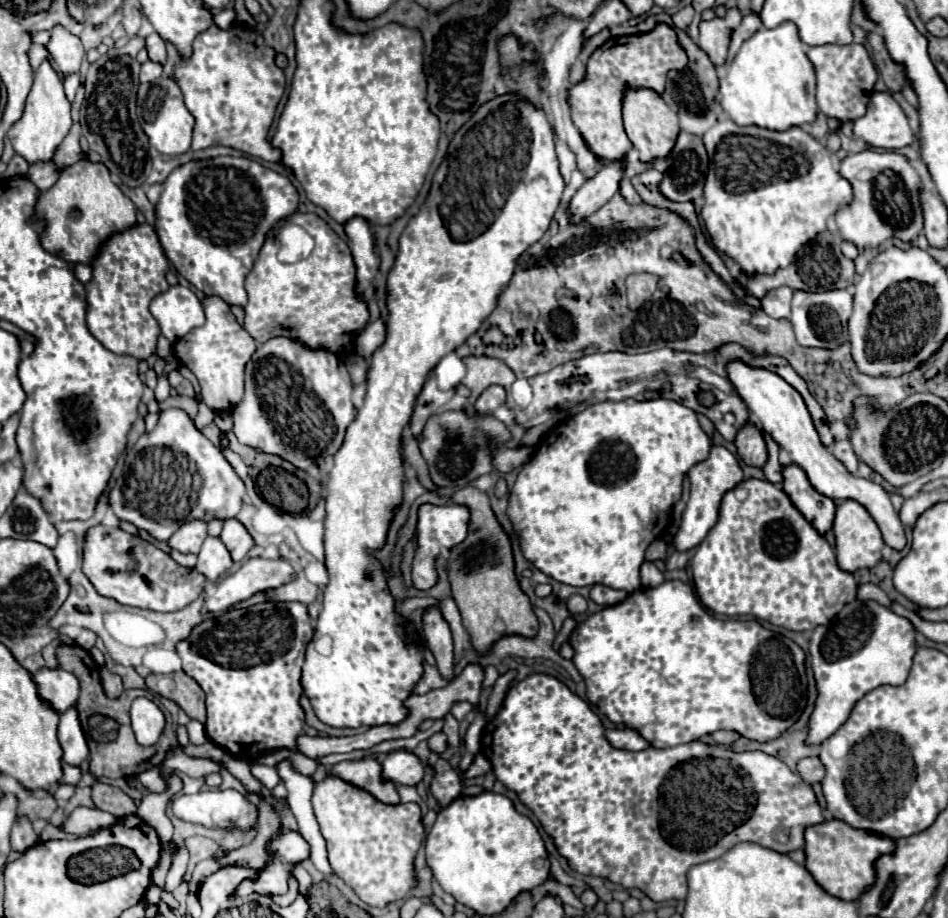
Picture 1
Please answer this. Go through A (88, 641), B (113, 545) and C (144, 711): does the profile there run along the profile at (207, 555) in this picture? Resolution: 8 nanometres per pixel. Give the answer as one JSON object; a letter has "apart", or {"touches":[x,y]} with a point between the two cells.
{"A":"apart","B":{"touches":[202,574]},"C":"apart"}

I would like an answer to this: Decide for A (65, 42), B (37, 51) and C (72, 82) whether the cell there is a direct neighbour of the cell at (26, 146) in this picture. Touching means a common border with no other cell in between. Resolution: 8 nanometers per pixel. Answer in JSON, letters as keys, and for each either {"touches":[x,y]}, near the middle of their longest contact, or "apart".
{"A":{"touches":[55,67]},"B":{"touches":[42,61]},"C":{"touches":[64,92]}}

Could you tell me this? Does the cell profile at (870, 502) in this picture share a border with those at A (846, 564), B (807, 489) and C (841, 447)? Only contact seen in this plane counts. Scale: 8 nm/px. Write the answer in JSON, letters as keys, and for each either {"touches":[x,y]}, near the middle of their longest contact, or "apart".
{"A":{"touches":[868,514]},"B":{"touches":[812,484]},"C":{"touches":[842,463]}}

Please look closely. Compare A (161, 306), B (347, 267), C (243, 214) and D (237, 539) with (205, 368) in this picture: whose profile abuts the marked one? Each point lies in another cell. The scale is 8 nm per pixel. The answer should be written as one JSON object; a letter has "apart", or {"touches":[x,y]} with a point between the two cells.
{"A":{"touches":[197,326]},"B":{"touches":[250,335]},"C":{"touches":[220,298]},"D":"apart"}

